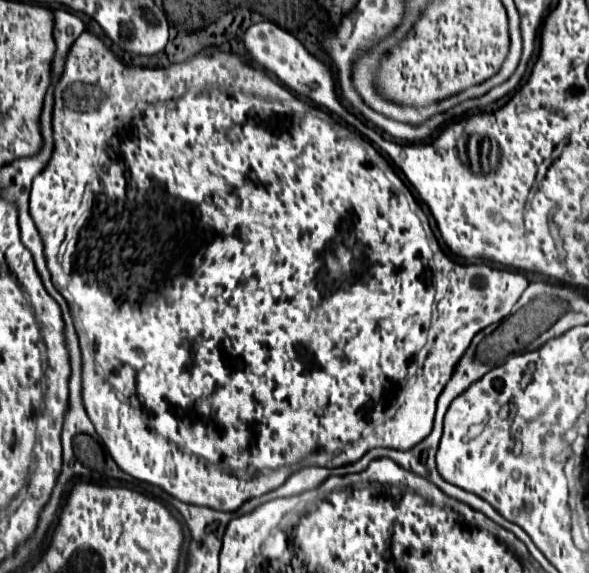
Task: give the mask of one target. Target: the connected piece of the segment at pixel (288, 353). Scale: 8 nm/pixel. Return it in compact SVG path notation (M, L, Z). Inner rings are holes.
M84 31L74 41L74 45L68 53L68 59L66 59L62 79L60 79L60 83L56 85L56 91L54 91L54 99L56 99L54 119L52 119L52 125L54 125L54 153L52 153L52 159L50 159L48 167L34 179L34 195L30 195L30 217L34 219L36 229L42 237L44 257L46 257L48 271L52 275L52 283L64 295L64 299L70 305L72 321L76 325L78 341L80 341L80 349L82 349L82 403L84 403L84 409L86 409L92 425L96 427L98 437L102 439L106 451L110 453L110 457L116 461L116 465L124 473L132 475L134 479L158 485L160 489L164 489L166 493L170 493L172 497L176 497L184 503L202 505L202 507L210 507L210 509L216 509L216 511L236 511L248 499L260 497L260 495L280 487L292 473L288 467L292 467L296 463L306 463L308 459L314 459L314 465L318 465L318 467L342 467L342 465L358 461L364 453L368 453L374 447L388 447L388 449L408 451L414 445L418 445L422 439L426 439L428 433L432 431L438 395L442 393L446 381L452 377L452 369L456 367L458 359L466 353L466 349L468 349L468 345L474 337L474 331L482 329L482 327L486 329L488 325L498 323L504 317L508 317L516 301L520 299L520 295L528 287L528 277L520 271L514 271L514 269L494 269L494 267L488 267L484 263L462 264L453 261L439 246L422 206L420 207L417 204L409 188L400 179L396 171L394 172L393 166L372 146L371 142L351 128L343 126L344 124L338 120L336 121L326 111L312 103L310 104L308 101L306 102L305 99L302 102L288 88L286 89L274 78L270 78L264 70L244 63L240 55L232 52L216 52L213 55L199 54L194 55L192 59L184 61L184 63L174 63L166 69L146 69L146 67L136 67L136 65L132 67L132 65L122 63L118 59L118 55L114 51L110 51L100 41L98 35L94 35L90 31ZM67 239L74 241L74 249L70 253L70 265L72 265L70 275L66 275L66 269L60 262L60 257L66 249Z

